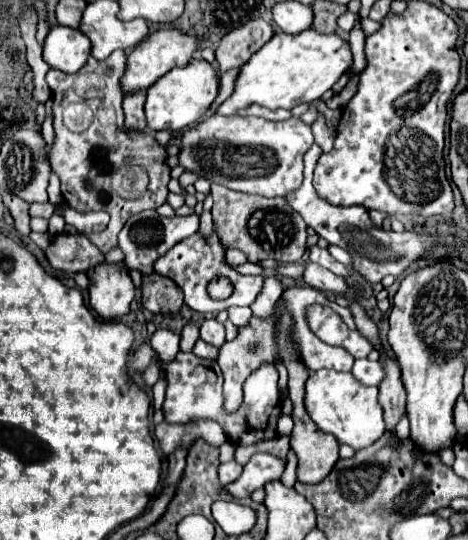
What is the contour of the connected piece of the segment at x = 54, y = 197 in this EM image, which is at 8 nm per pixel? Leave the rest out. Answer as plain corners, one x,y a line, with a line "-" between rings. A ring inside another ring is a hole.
52,171
47,188
49,202
53,205
59,205
62,202
62,195
60,191
60,180
58,176

